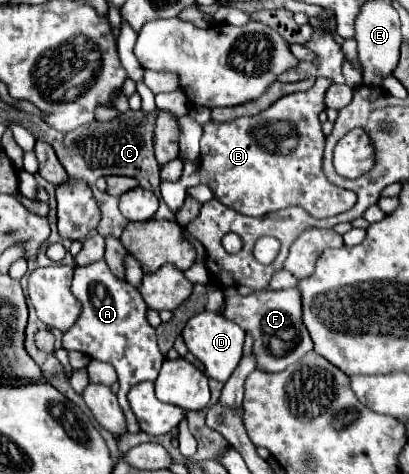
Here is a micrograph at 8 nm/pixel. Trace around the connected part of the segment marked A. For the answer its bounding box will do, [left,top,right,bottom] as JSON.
[62,261,164,433]

